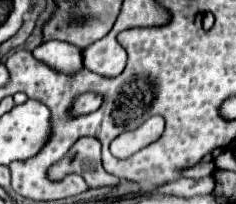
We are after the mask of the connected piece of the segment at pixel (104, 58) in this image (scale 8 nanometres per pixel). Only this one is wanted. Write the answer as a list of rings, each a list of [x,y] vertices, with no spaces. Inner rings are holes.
[[[110,31],[100,41],[82,51],[84,67],[102,77],[118,77],[126,65],[126,51],[116,41],[118,31]]]

